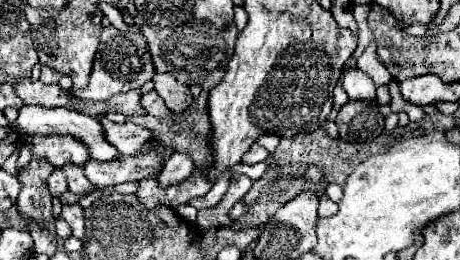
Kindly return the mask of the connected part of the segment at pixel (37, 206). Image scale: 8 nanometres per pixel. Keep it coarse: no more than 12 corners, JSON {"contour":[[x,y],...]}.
{"contour":[[45,160],[21,168],[17,208],[23,220],[51,222]]}

